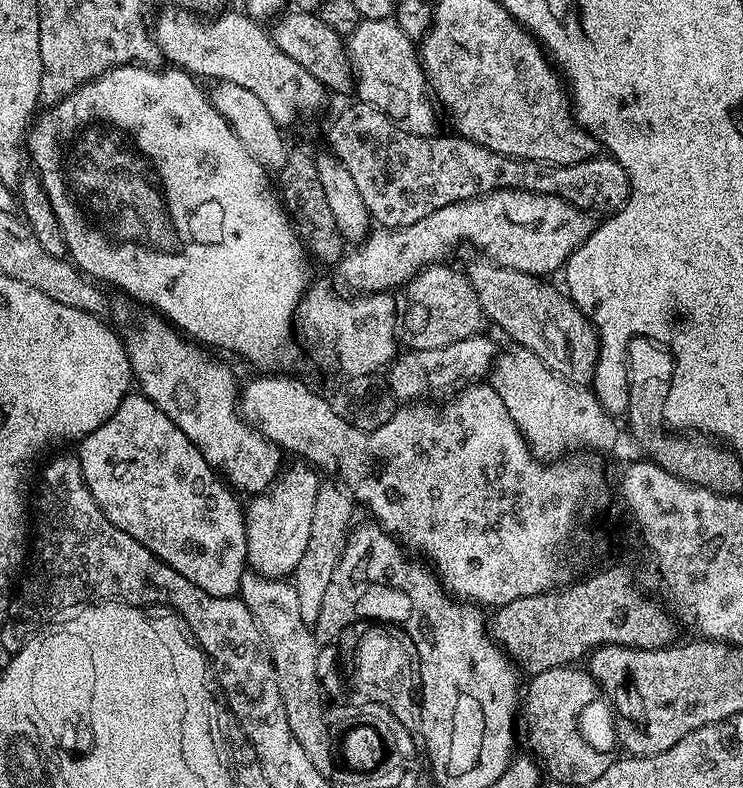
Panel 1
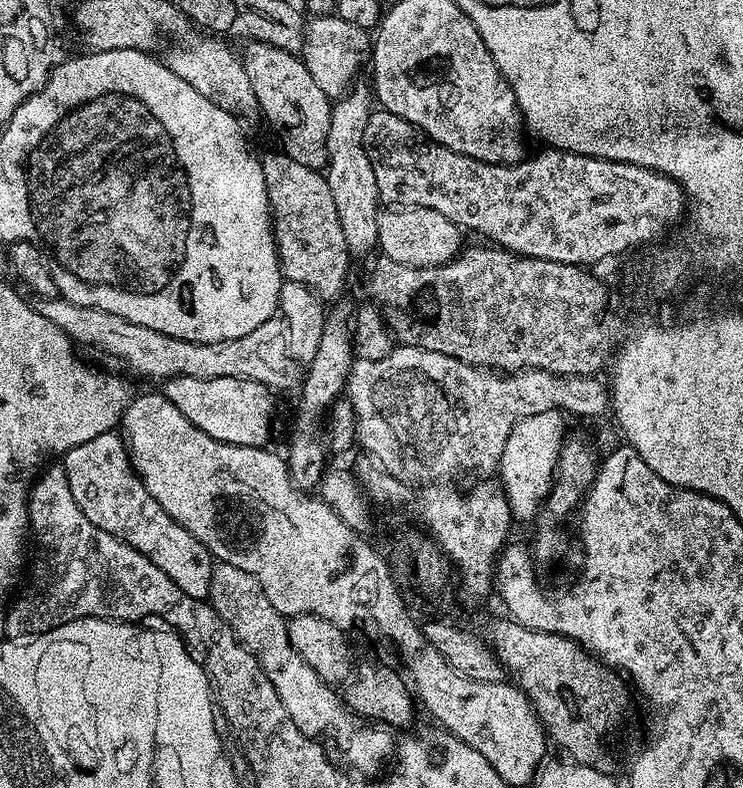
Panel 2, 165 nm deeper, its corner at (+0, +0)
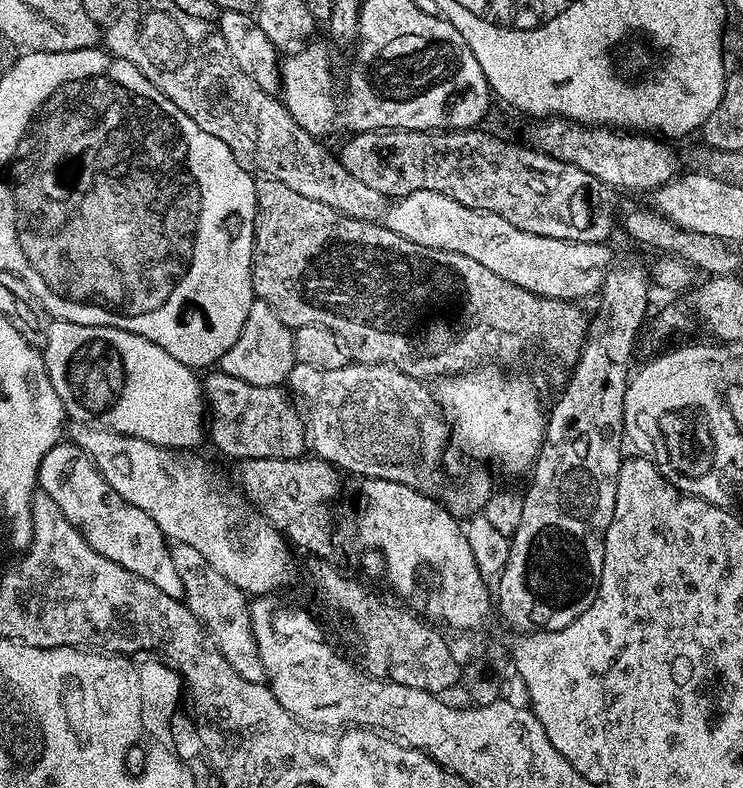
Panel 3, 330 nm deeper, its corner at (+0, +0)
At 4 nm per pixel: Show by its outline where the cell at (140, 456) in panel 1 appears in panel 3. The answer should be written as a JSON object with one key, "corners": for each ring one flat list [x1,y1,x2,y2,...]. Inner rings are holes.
{"corners":[[71,442,54,445,46,458,42,458,36,479,39,491,54,498,58,510,66,514,66,518,79,530,82,538,86,538,86,542,98,550,98,554,110,558,110,562,118,562,118,566,126,566,130,574,138,574,138,578,154,582,162,594,183,600,182,578,178,578,172,549,162,530,158,530,154,518,150,518,146,510,130,506,126,498,119,496,78,445]]}

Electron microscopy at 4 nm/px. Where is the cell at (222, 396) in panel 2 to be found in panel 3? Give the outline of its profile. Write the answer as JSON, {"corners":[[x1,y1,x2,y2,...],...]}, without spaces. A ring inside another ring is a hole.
{"corners":[[53,319,48,325,42,355,50,386,54,386,54,394,58,394,69,421,109,428,173,450,196,450,200,443,205,443,206,401,201,377,178,362,178,358,166,354,162,346,154,346,154,342,138,334,110,326,82,326,73,320]]}

